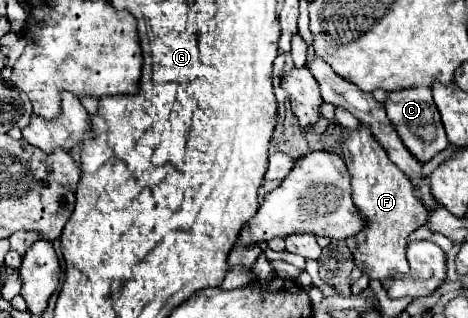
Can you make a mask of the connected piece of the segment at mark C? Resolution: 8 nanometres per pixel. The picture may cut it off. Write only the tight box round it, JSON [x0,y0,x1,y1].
[386,87,450,163]

